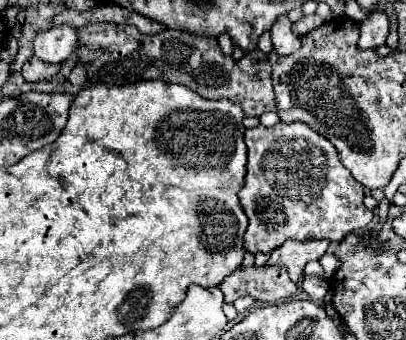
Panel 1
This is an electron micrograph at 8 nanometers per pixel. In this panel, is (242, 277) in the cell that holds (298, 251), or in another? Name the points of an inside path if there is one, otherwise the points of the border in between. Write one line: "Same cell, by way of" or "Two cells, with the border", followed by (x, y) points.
Two cells, with the border (266, 265), (284, 266), (287, 269), (287, 272), (289, 273), (289, 278), (291, 278), (293, 282), (299, 283)

